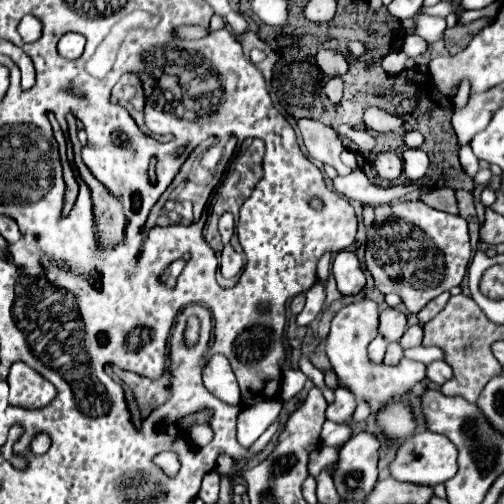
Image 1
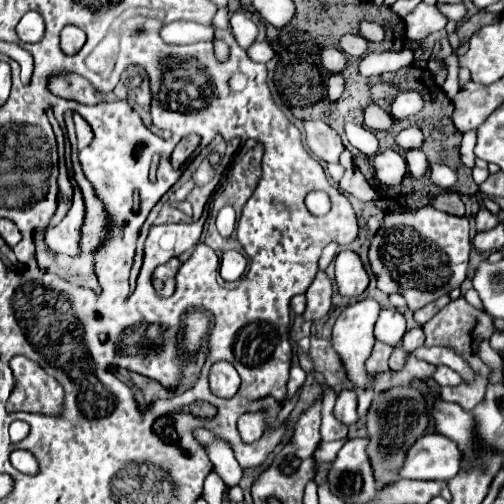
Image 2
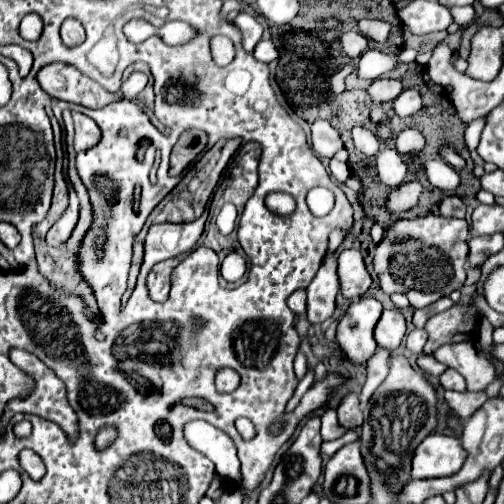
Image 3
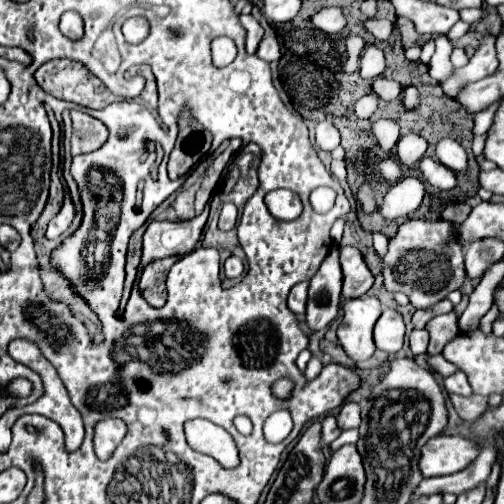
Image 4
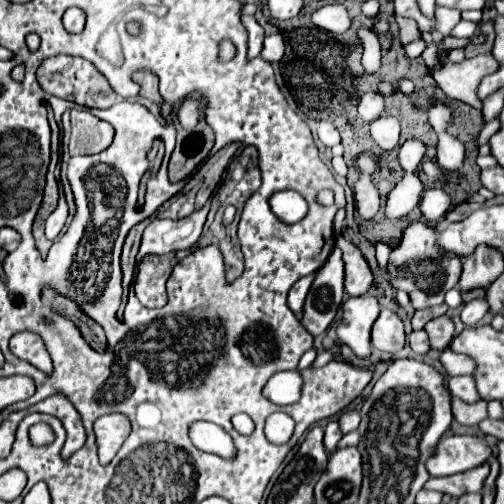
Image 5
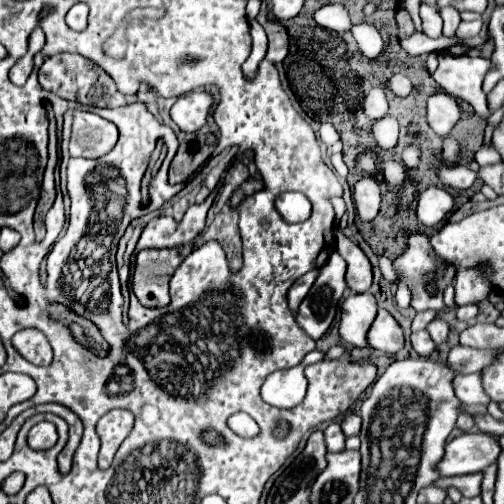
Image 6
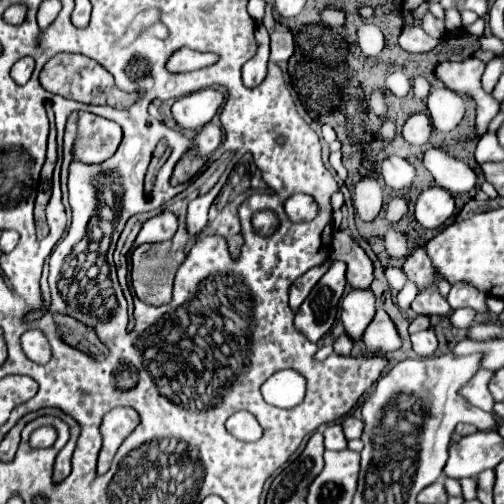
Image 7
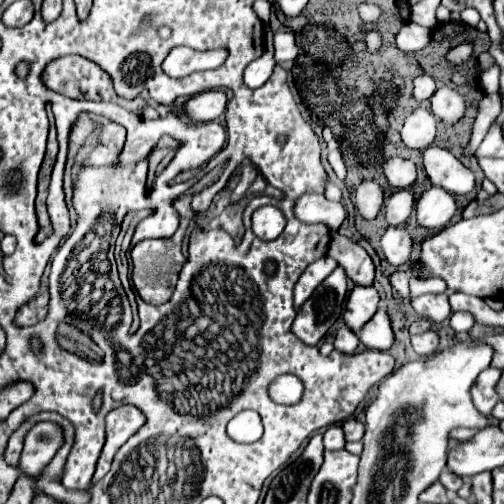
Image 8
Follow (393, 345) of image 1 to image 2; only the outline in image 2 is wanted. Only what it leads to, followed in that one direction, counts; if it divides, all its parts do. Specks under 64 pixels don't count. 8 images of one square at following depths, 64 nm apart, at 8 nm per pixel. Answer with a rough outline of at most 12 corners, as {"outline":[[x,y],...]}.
{"outline":[[394,346],[390,360],[392,370],[402,368],[406,352]]}

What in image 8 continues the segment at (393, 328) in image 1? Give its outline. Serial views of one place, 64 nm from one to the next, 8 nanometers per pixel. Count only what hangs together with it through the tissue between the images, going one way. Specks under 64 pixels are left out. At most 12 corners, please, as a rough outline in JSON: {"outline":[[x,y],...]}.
{"outline":[[384,310],[360,330],[370,350],[390,350],[394,330]]}

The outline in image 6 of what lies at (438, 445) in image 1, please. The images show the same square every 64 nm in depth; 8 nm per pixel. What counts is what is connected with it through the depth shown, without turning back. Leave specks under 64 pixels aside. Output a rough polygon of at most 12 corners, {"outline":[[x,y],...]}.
{"outline":[[464,432],[444,446],[440,476],[482,472],[496,462],[498,442]]}

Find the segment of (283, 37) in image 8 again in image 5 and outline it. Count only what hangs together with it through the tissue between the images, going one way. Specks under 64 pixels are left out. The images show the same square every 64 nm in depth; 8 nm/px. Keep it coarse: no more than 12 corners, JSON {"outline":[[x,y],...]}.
{"outline":[[280,32],[266,36],[260,56],[278,62],[284,56]]}

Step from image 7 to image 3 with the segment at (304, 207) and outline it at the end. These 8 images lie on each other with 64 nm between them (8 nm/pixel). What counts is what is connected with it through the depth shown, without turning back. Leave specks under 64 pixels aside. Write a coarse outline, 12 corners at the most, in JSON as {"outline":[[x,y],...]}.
{"outline":[[284,192],[266,198],[266,206],[280,216],[292,214],[294,198]]}

